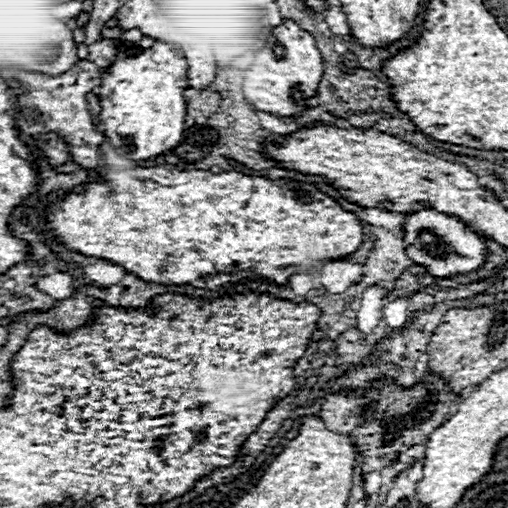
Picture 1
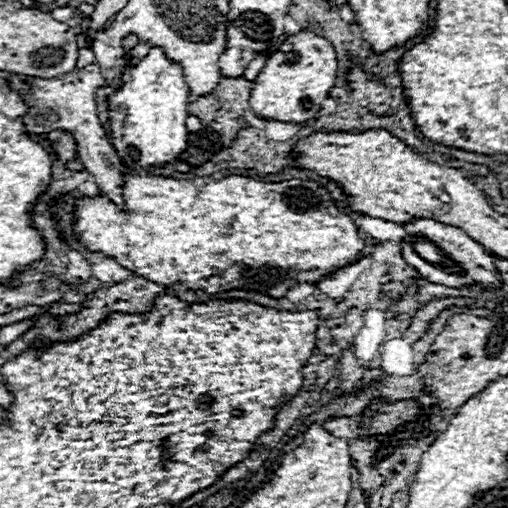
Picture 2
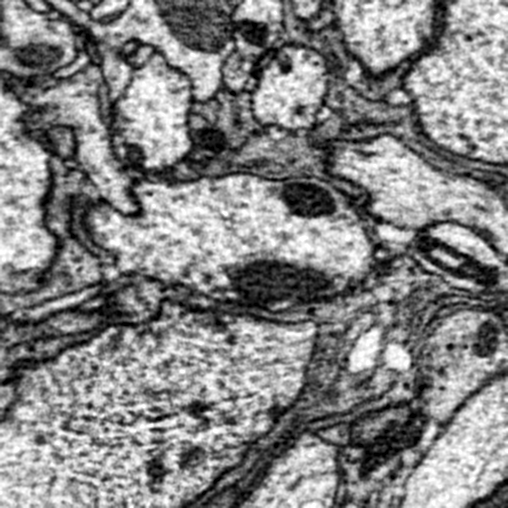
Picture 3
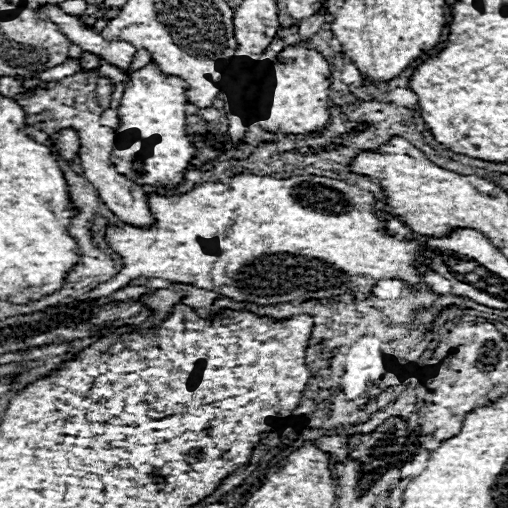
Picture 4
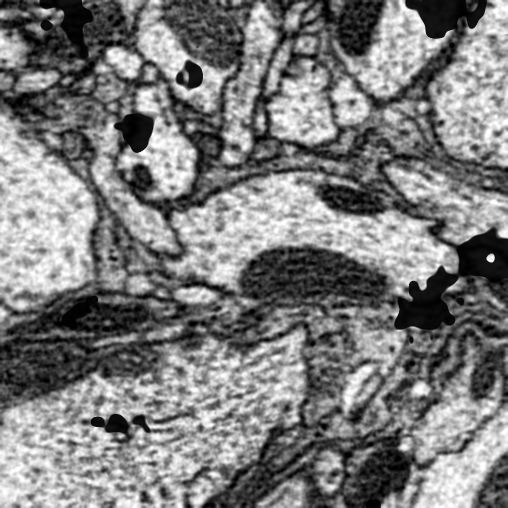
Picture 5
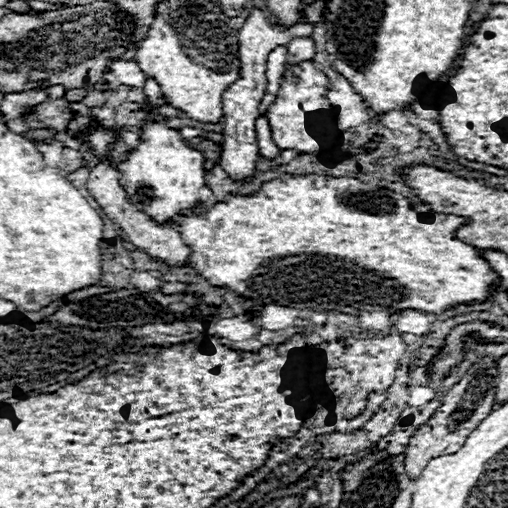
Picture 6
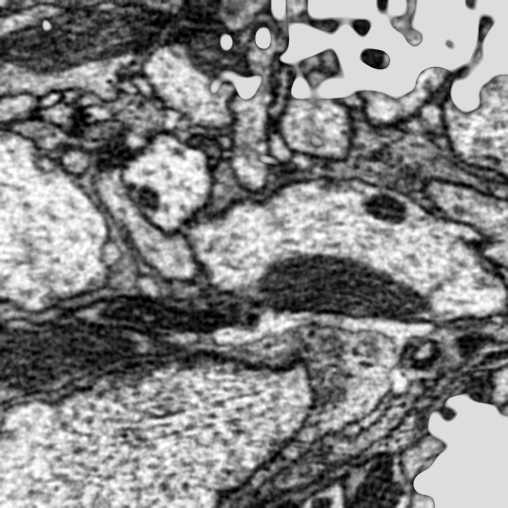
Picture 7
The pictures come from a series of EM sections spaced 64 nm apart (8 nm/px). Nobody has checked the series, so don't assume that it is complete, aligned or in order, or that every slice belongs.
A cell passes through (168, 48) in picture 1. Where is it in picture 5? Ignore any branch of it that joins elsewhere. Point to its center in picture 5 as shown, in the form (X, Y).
(161, 163)

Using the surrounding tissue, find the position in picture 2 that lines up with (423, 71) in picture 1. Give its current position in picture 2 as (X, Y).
(427, 60)

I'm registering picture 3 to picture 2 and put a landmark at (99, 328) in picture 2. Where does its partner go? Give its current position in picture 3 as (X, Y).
(100, 329)

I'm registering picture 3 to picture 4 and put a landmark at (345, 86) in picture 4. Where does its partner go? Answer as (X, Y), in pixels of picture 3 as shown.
(345, 91)

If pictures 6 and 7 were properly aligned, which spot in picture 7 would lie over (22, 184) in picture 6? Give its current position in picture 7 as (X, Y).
(26, 182)

